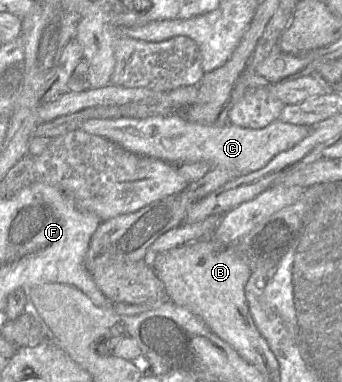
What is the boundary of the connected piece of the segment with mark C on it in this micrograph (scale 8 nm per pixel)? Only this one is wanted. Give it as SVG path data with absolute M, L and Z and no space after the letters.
M154 115L146 118L106 118L87 120L81 130L104 137L124 149L166 163L204 161L225 169L232 177L245 176L266 166L280 152L304 139L311 126L276 120L264 128L252 129L231 123L205 125L189 122L179 116Z

